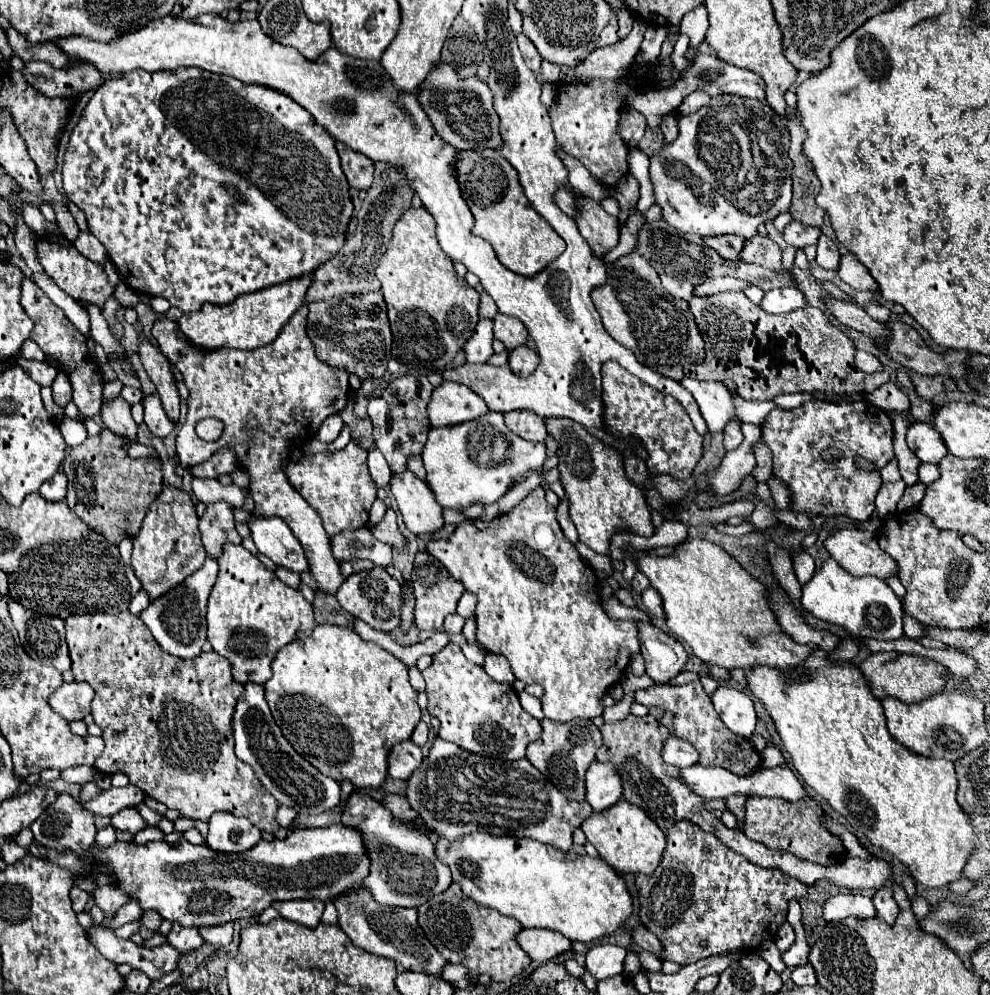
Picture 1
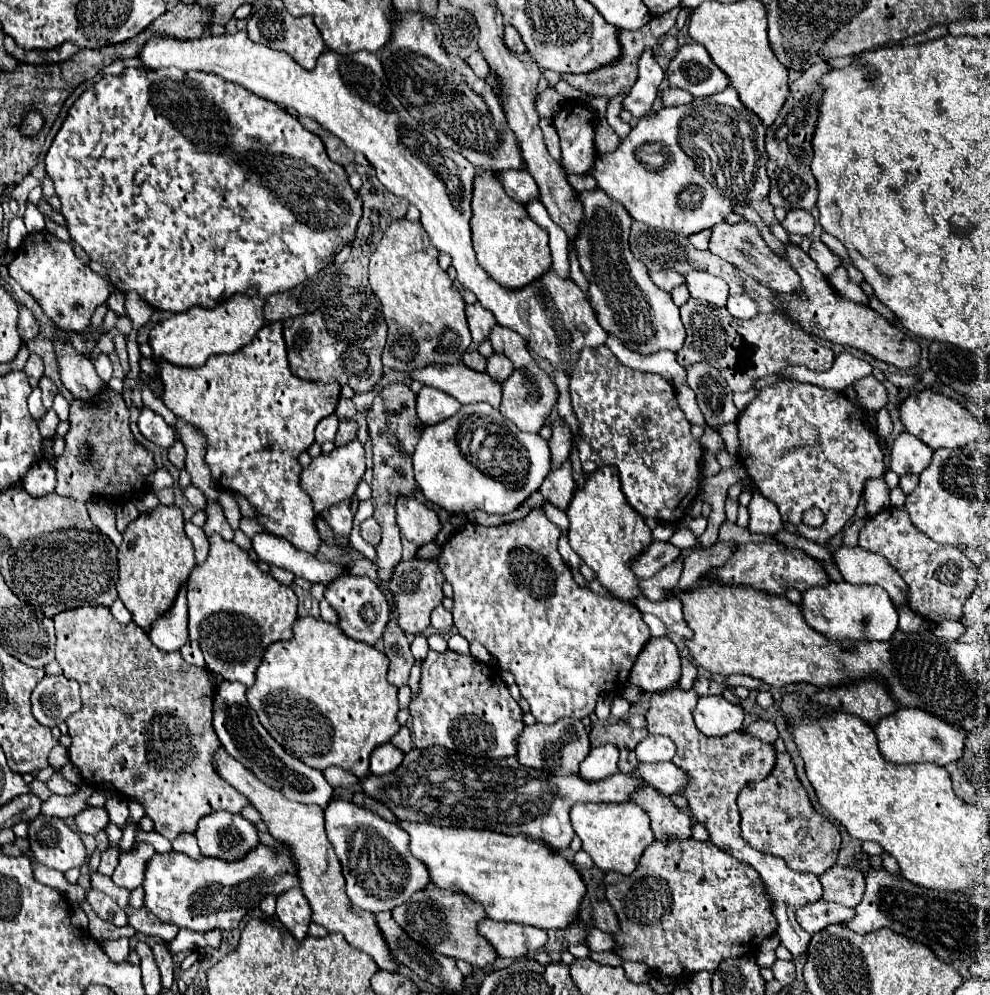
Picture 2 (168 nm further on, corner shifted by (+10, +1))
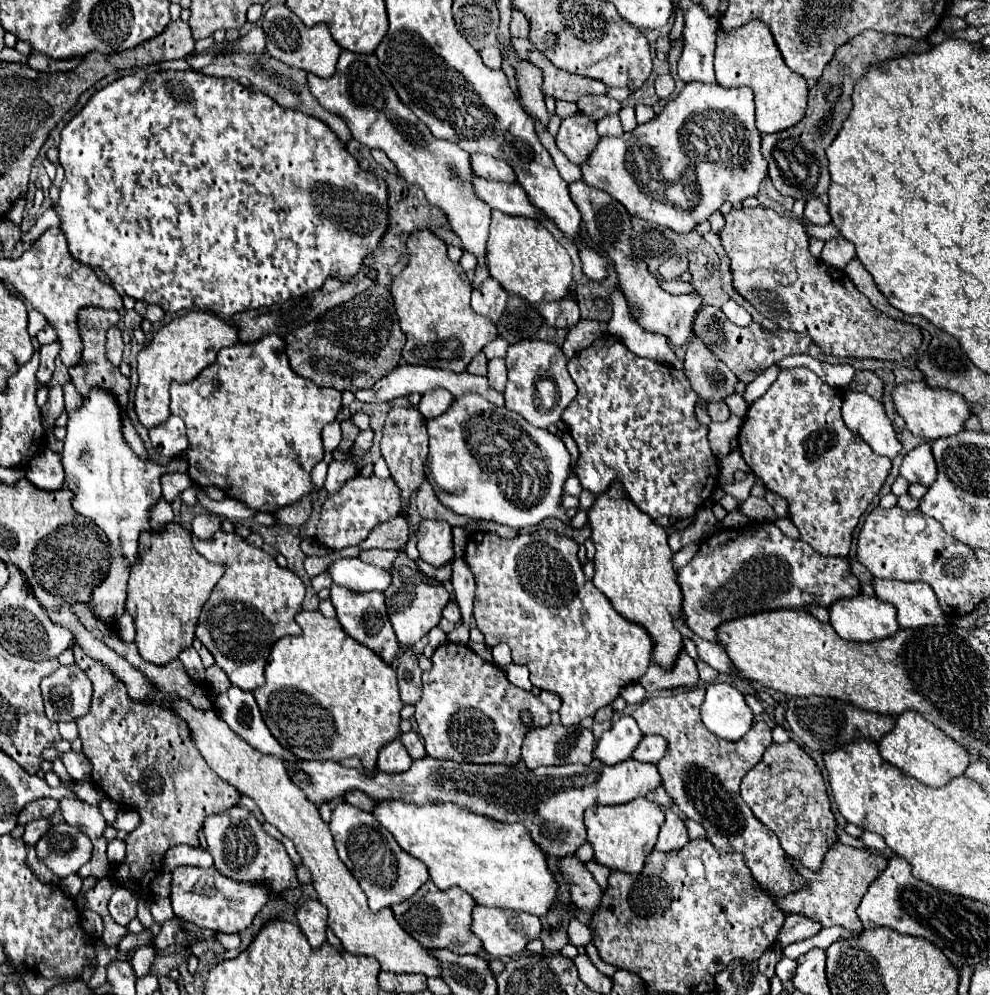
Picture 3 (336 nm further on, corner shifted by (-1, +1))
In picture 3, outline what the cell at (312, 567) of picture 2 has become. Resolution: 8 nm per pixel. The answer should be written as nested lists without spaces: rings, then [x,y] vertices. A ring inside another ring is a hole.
[[[338,559],[328,567],[336,585],[352,591],[386,591],[392,585],[388,569],[368,565],[360,559]]]

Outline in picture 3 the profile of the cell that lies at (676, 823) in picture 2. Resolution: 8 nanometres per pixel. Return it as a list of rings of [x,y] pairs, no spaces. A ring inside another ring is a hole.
[[[666,811],[666,821],[664,825],[660,825],[660,835],[656,841],[656,849],[670,853],[670,851],[678,851],[688,843],[688,833],[686,833],[686,825],[682,821],[682,817],[674,811]]]

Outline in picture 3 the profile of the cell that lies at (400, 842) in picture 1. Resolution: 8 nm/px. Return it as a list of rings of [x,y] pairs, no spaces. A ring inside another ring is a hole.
[[[344,801],[338,803],[332,811],[330,833],[338,857],[360,883],[362,891],[368,897],[368,907],[374,913],[412,897],[430,879],[424,863],[408,855],[398,843],[394,843],[392,835],[388,835],[388,831],[384,831],[384,827],[380,827],[380,823],[368,811],[362,811]]]

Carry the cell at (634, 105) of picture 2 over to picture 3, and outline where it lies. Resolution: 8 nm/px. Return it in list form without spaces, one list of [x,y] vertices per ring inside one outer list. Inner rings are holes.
[[[584,95],[578,99],[578,109],[592,121],[600,121],[608,113],[618,113],[622,107],[618,101],[606,97],[606,95]]]

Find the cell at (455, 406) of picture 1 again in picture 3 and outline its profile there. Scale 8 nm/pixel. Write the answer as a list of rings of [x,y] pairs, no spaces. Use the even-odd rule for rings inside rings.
[[[438,387],[434,391],[422,393],[420,403],[418,403],[418,411],[426,419],[432,419],[436,415],[442,415],[450,405],[452,405],[452,395],[448,395],[448,391],[444,391],[444,389]]]

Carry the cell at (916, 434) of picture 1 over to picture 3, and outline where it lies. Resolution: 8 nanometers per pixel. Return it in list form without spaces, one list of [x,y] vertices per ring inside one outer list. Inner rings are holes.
[[[924,443],[916,449],[912,449],[900,467],[900,475],[908,483],[920,483],[924,487],[930,487],[936,481],[936,463],[932,459],[930,443]]]

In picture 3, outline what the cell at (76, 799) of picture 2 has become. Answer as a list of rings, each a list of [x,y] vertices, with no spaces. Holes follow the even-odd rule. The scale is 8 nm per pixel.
[[[38,819],[38,821],[30,821],[28,825],[26,825],[26,831],[24,831],[24,843],[26,845],[36,845],[38,843],[38,839],[44,835],[44,831],[48,829],[48,819]]]

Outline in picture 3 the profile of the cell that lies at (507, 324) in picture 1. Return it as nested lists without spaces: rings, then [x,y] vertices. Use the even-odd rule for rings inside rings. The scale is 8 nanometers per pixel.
[[[520,341],[520,343],[508,347],[508,353],[506,353],[504,361],[506,361],[506,369],[508,369],[508,381],[506,381],[506,391],[504,391],[506,407],[520,413],[530,425],[540,427],[540,429],[546,429],[548,425],[558,423],[564,407],[578,393],[576,385],[574,385],[574,381],[572,381],[572,377],[566,369],[568,359],[562,351],[562,347],[556,345],[556,343],[548,343],[548,341]],[[546,379],[550,381],[552,387],[558,387],[548,405],[540,397],[540,391],[536,389],[538,385],[542,385],[540,381],[546,381]]]

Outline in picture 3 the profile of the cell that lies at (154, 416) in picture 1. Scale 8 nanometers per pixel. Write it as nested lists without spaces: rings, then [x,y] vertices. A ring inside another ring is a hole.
[[[170,415],[170,419],[166,423],[162,423],[160,427],[154,427],[150,431],[150,441],[162,457],[168,457],[168,459],[180,457],[188,447],[184,421],[180,417]]]

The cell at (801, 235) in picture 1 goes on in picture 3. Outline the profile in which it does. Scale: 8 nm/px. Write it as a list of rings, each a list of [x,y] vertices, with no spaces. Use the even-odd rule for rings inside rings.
[[[820,197],[808,199],[806,209],[804,209],[804,217],[806,217],[810,223],[816,223],[816,225],[828,225],[828,223],[832,221],[832,219],[830,219],[830,213],[828,213],[828,207],[822,203]]]

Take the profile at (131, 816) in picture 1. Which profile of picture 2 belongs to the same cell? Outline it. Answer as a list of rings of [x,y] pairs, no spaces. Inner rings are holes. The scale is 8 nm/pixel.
[[[89,807],[85,811],[81,811],[81,815],[75,817],[77,829],[81,833],[89,833],[89,835],[97,835],[99,831],[103,831],[109,823],[109,813],[107,809],[99,809],[99,807]]]

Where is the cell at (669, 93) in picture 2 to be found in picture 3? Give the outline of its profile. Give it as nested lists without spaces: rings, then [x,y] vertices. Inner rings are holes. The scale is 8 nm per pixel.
[[[660,75],[656,79],[656,95],[660,99],[668,99],[668,97],[672,97],[672,93],[674,93],[674,79],[672,79],[672,75]]]

